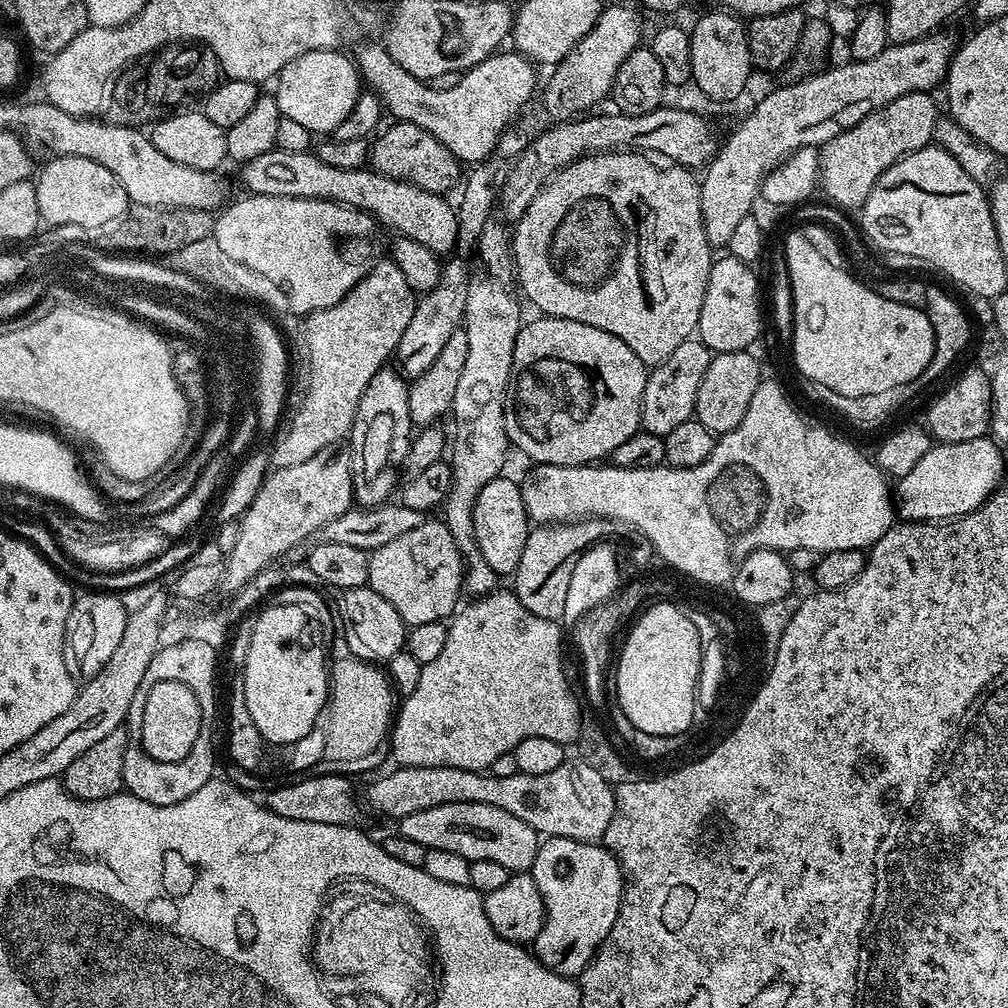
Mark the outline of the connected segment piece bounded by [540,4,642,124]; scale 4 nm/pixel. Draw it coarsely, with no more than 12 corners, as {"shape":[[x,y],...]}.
{"shape":[[612,4],[551,69],[552,124],[609,99],[641,47],[639,7]]}

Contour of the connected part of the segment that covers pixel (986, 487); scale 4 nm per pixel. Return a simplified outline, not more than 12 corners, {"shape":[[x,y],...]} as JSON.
{"shape":[[988,436],[933,443],[895,485],[908,522],[980,508],[1005,479]]}

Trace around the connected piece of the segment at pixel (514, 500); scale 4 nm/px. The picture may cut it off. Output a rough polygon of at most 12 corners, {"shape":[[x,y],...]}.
{"shape":[[503,474],[474,502],[474,538],[497,577],[522,562],[530,521]]}

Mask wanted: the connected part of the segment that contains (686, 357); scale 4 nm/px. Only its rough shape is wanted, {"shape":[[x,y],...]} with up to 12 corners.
{"shape":[[689,338],[649,371],[643,431],[666,437],[695,417],[713,355]]}

